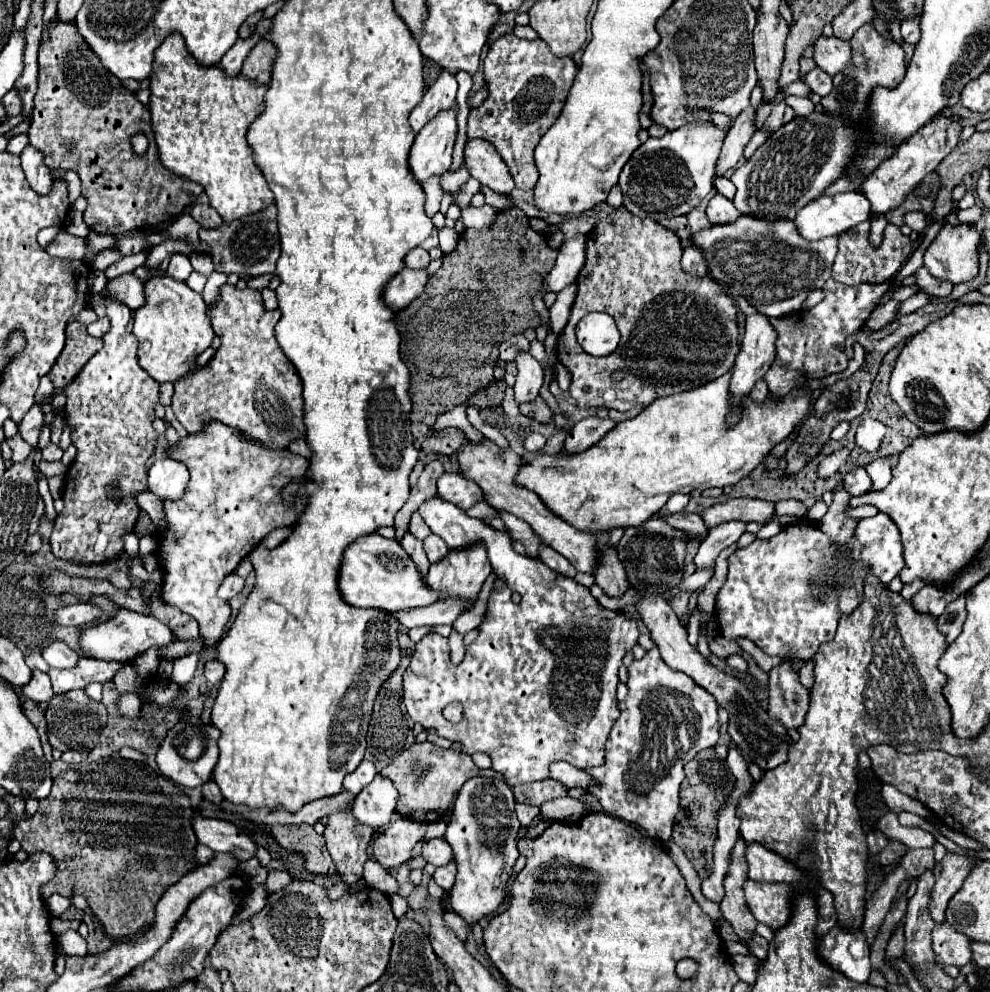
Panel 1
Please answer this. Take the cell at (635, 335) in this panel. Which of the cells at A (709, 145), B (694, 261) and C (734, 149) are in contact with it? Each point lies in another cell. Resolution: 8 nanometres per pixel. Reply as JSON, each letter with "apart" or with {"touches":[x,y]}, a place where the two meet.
{"A":{"touches":[640,217]},"B":{"touches":[687,271]},"C":"apart"}

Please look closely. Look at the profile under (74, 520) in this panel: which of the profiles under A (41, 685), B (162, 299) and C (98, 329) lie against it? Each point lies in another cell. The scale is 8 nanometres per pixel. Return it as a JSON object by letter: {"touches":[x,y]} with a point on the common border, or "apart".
{"A":"apart","B":{"touches":[138,360]},"C":{"touches":[109,326]}}

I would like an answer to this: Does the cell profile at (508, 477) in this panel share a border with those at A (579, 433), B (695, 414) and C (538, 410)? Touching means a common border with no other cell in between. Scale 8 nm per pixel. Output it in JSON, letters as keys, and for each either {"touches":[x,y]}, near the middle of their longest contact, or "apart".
{"A":"apart","B":{"touches":[546,505]},"C":"apart"}

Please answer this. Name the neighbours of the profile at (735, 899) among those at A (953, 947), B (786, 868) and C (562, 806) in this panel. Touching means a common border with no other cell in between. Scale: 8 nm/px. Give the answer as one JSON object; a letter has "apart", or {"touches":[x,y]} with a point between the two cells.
{"A":"apart","B":{"touches":[746,860]},"C":"apart"}

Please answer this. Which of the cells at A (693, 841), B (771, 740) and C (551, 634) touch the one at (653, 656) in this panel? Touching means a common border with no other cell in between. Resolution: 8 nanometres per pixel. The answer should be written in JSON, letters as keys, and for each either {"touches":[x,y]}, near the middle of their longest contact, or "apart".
{"A":{"touches":[680,788]},"B":{"touches":[688,676]},"C":{"touches":[606,740]}}

